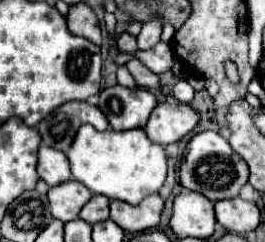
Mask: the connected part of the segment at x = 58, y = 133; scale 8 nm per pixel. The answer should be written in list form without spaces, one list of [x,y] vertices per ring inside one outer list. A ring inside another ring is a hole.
[[[65,102],[57,110],[53,110],[39,124],[39,134],[45,146],[55,150],[67,150],[73,136],[83,124],[91,124],[97,130],[107,130],[109,122],[103,112],[89,102]]]

